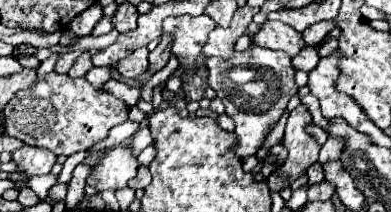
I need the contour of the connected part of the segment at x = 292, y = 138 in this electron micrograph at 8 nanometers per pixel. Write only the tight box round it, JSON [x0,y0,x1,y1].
[267,105,319,193]

